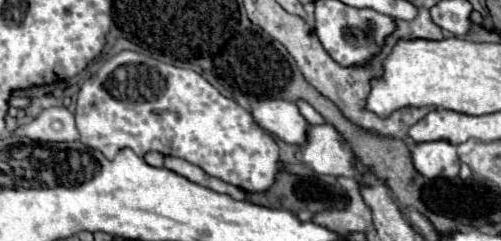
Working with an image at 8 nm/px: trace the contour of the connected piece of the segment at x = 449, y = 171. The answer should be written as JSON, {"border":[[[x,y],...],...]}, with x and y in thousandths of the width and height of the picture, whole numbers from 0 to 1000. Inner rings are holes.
{"border":[[[868,585],[868,593],[836,593],[820,618],[824,693],[852,743],[872,734],[912,734],[916,726],[916,651],[908,602]]]}

